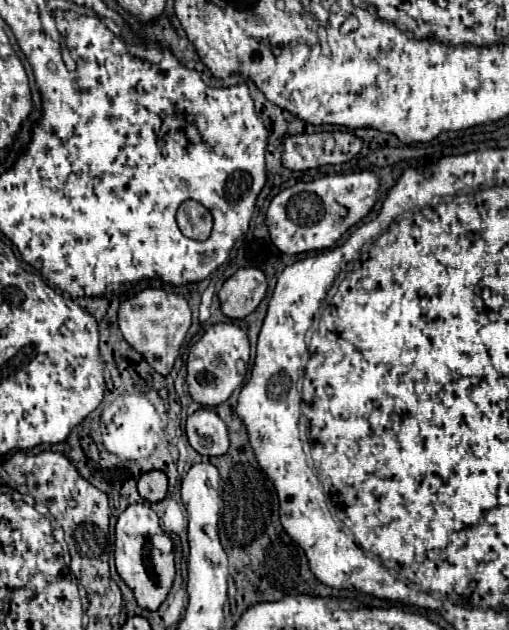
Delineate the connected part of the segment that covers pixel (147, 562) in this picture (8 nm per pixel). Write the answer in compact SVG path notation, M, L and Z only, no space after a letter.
M148 503L130 505L124 513L120 513L116 523L116 551L114 561L120 579L134 591L134 597L142 609L158 609L160 603L166 599L172 581L174 581L174 555L160 553L150 543L150 535L162 535L158 515L150 509Z

